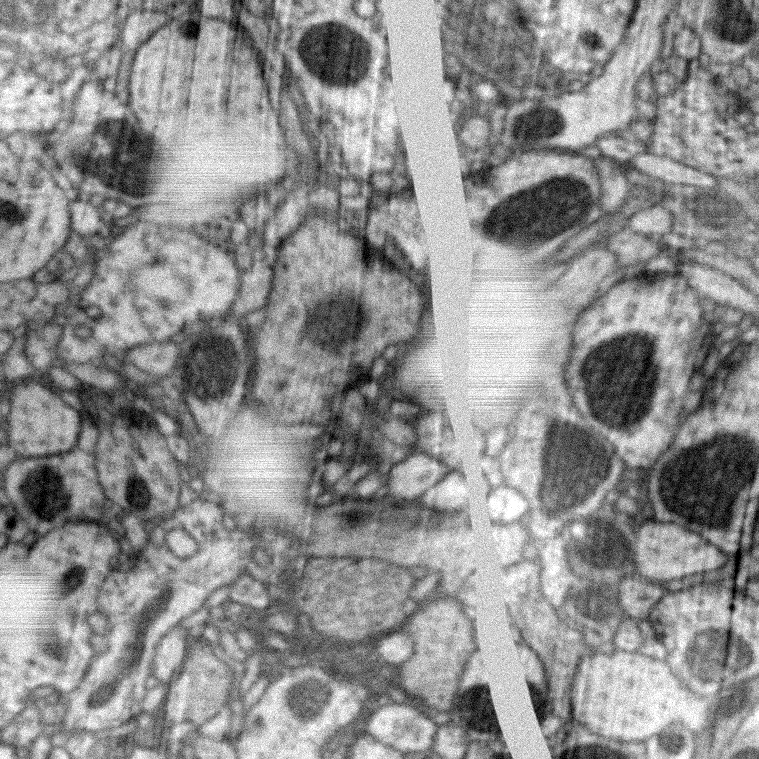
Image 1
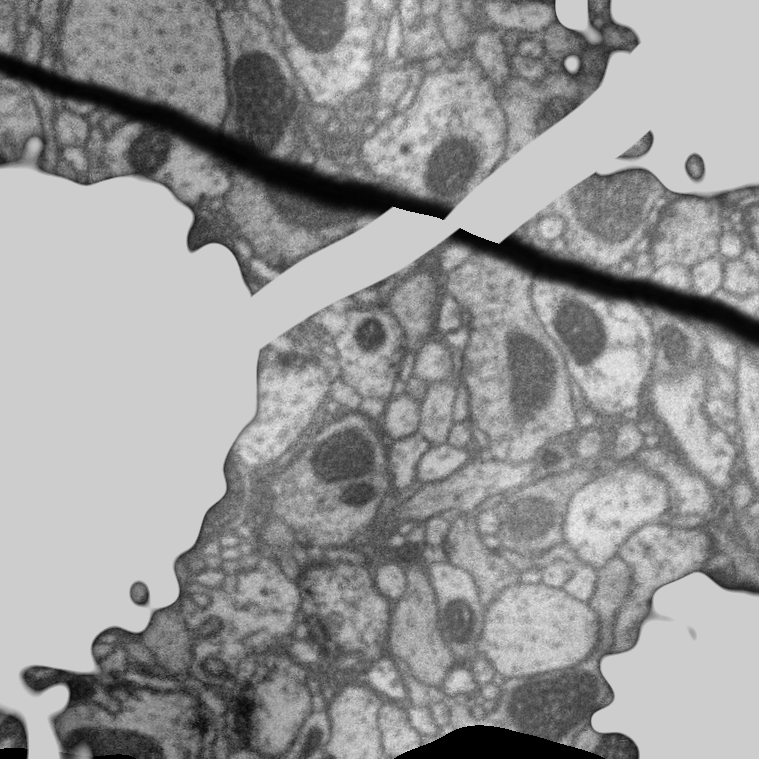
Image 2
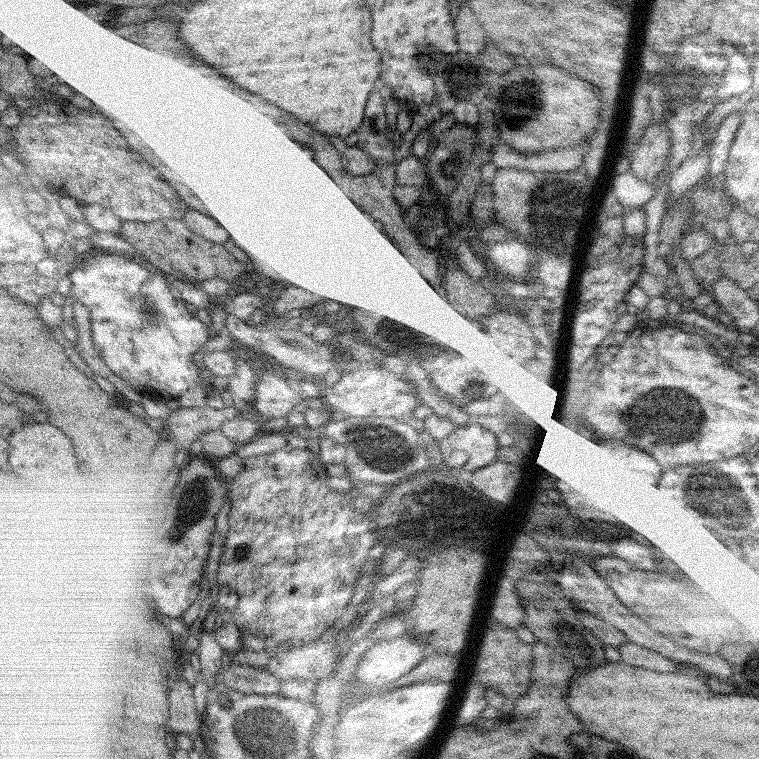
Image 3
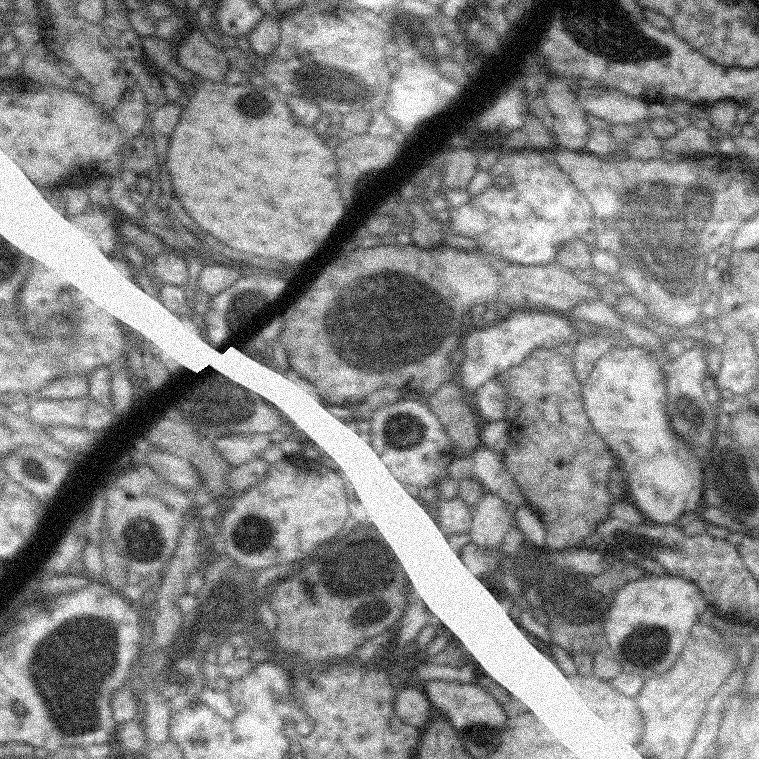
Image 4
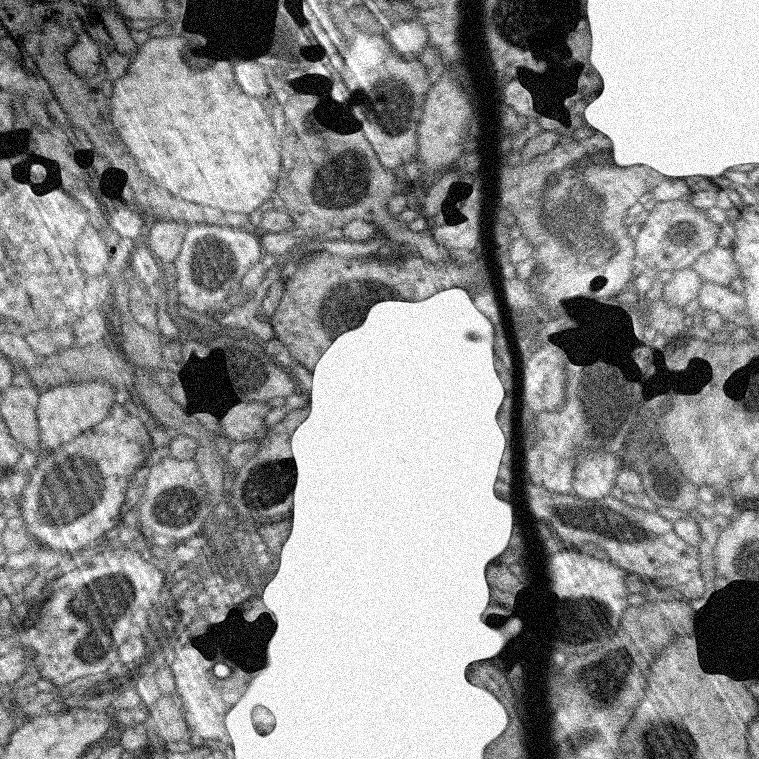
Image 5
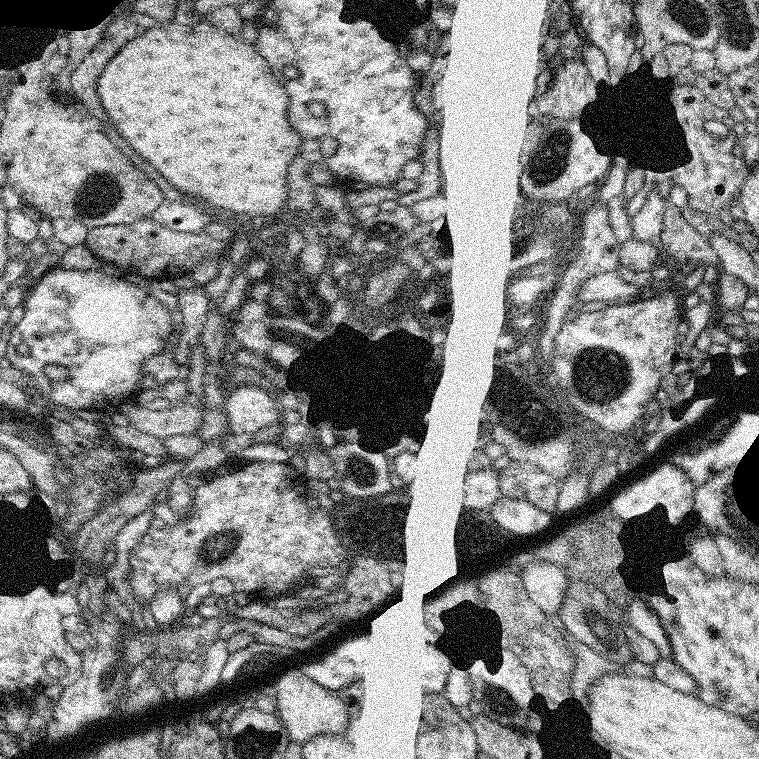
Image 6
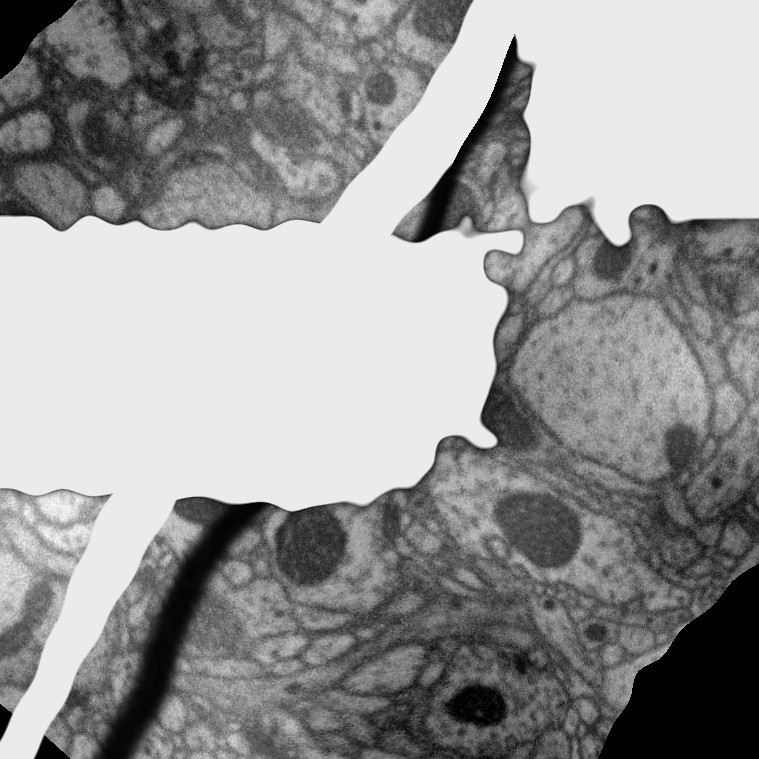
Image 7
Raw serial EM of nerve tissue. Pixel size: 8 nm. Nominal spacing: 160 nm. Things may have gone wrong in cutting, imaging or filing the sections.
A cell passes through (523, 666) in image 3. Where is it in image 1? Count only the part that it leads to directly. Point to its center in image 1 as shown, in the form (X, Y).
(560, 646)

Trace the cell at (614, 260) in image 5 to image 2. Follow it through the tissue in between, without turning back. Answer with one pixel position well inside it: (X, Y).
(610, 183)

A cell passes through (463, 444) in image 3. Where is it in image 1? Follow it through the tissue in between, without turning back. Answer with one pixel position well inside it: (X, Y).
(453, 493)

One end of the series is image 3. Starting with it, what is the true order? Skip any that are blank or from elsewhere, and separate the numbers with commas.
3, 6, 1, 7, 2, 4, 5

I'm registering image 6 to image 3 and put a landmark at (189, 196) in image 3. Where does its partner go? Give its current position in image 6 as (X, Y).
(173, 188)

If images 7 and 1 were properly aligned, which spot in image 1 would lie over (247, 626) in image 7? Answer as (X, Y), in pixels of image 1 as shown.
(660, 184)

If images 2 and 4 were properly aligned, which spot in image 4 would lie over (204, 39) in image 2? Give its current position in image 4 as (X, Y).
(321, 162)

